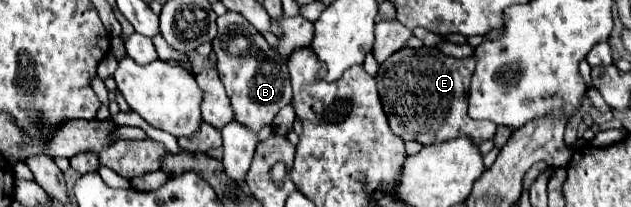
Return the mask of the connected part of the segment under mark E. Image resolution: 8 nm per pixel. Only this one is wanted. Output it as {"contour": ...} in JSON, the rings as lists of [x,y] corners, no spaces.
{"contour":[[[403,47],[395,51],[377,71],[379,97],[393,133],[405,141],[419,141],[421,145],[443,143],[463,135],[471,137],[477,145],[491,139],[497,125],[475,121],[467,115],[467,91],[475,65],[475,57],[453,59],[429,47]]]}

